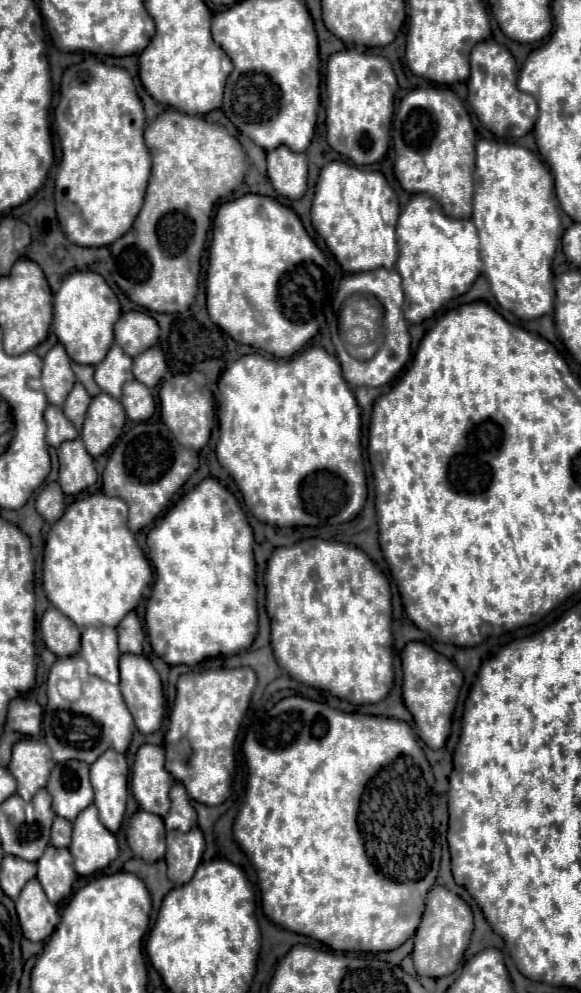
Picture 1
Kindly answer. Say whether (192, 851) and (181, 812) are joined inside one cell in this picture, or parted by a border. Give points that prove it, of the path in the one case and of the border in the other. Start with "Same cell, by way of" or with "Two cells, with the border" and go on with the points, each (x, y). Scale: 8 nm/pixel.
Two cells, with the border (167, 832), (190, 832), (190, 829), (193, 829), (193, 826), (196, 825)

